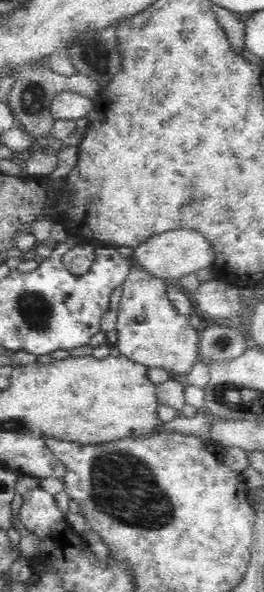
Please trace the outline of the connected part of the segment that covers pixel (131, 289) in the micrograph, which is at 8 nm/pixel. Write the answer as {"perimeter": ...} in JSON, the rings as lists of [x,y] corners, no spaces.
{"perimeter":[[[131,267],[131,272],[124,284],[122,284],[122,296],[117,310],[117,321],[115,330],[117,332],[117,341],[114,346],[132,362],[149,366],[150,368],[163,368],[175,378],[184,378],[190,374],[194,365],[202,360],[200,356],[200,335],[201,328],[194,327],[190,323],[187,315],[180,314],[174,307],[174,303],[168,296],[166,282],[163,279],[148,275],[146,271],[140,268]]]}

